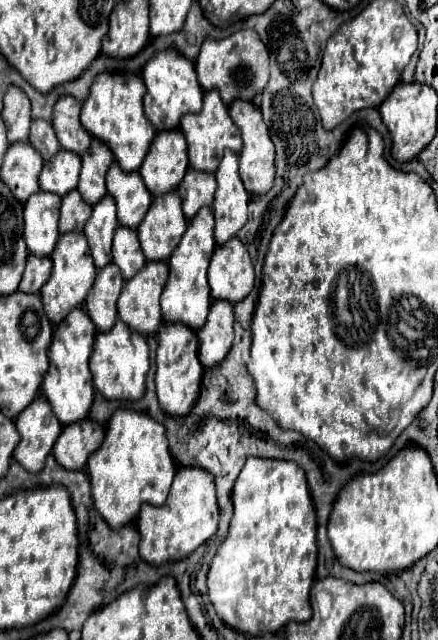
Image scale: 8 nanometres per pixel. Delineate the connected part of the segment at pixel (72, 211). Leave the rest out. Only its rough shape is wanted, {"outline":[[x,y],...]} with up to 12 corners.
{"outline":[[78,190],[62,198],[60,232],[82,232],[92,206]]}

